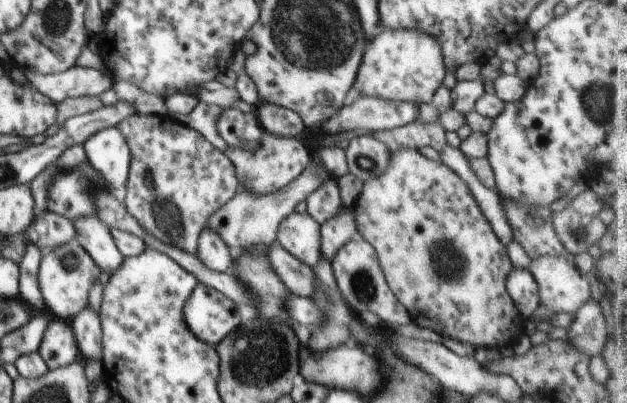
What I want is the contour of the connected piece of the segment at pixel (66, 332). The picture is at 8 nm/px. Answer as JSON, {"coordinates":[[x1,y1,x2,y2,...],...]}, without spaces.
{"coordinates":[[51,315,38,353,50,369,58,369,81,359,79,347,69,321]]}

